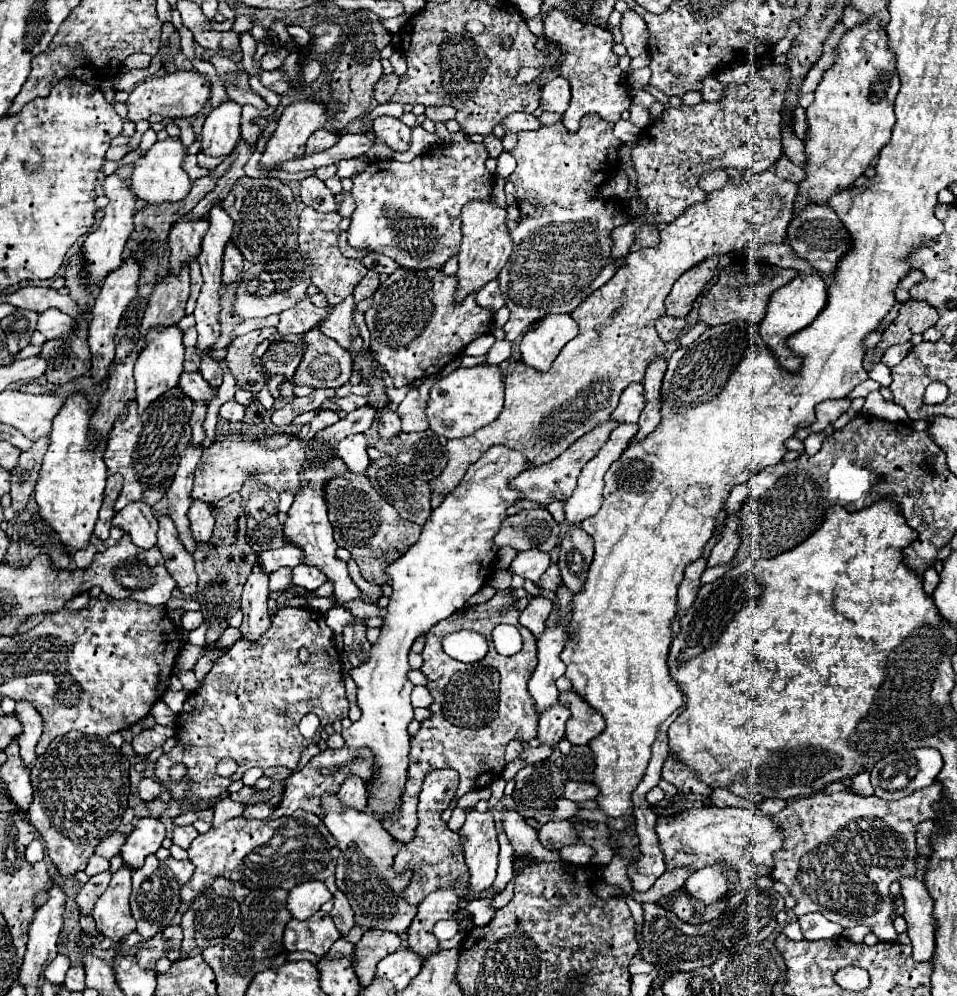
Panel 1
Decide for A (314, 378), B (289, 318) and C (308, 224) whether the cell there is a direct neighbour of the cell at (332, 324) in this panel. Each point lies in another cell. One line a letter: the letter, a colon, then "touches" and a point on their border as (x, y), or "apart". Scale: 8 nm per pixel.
A: touches (332, 339)
B: touches (325, 317)
C: touches (340, 301)

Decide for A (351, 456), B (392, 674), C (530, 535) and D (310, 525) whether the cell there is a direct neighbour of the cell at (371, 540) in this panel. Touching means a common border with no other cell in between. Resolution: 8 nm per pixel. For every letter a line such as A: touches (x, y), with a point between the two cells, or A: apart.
A: touches (356, 472)
B: touches (414, 542)
C: apart
D: touches (323, 494)

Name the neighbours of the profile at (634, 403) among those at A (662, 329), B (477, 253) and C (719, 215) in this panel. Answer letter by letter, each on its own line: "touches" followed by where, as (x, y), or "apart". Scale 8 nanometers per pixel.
A: apart
B: apart
C: touches (620, 395)

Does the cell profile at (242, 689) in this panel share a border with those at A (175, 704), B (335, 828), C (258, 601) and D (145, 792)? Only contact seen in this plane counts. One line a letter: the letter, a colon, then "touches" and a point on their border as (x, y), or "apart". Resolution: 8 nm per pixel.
A: touches (184, 702)
B: apart
C: touches (260, 636)
D: touches (160, 782)

